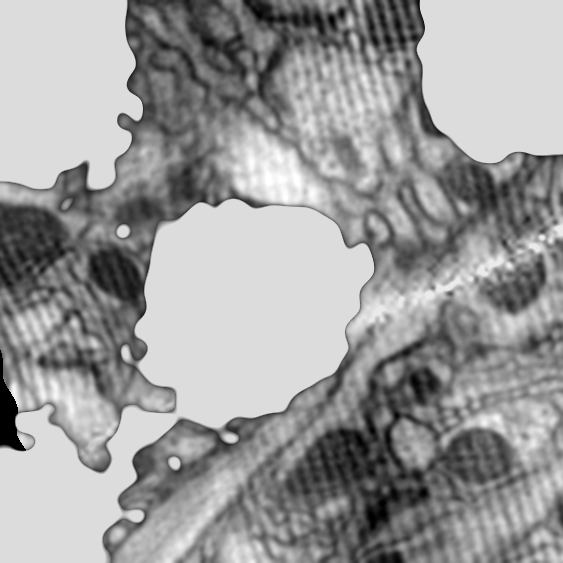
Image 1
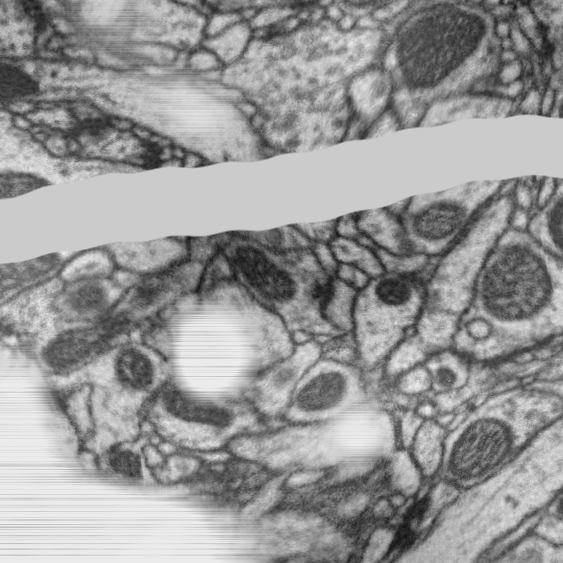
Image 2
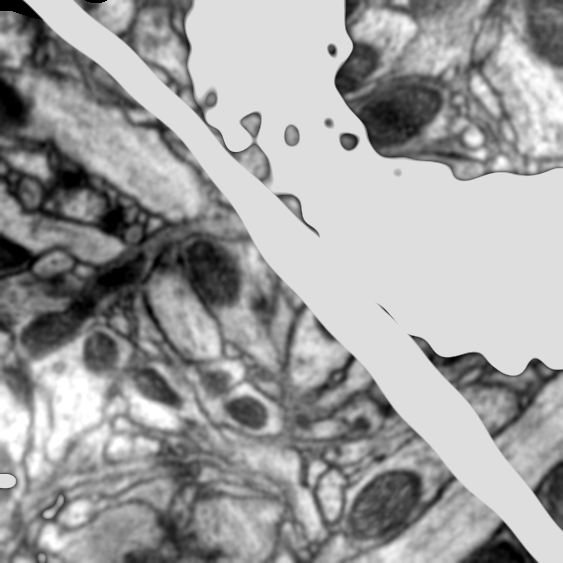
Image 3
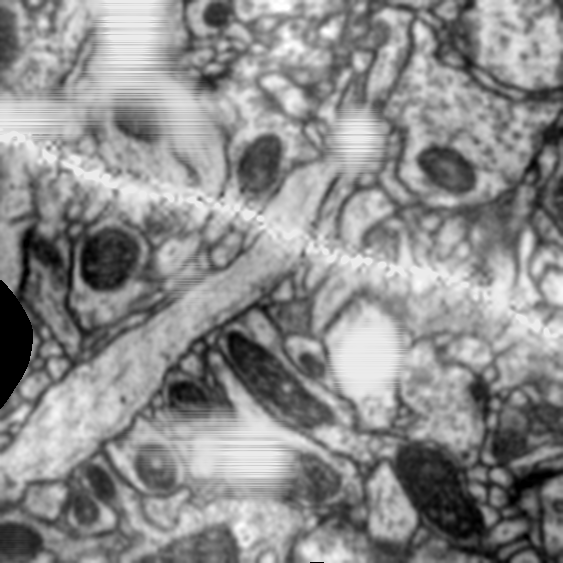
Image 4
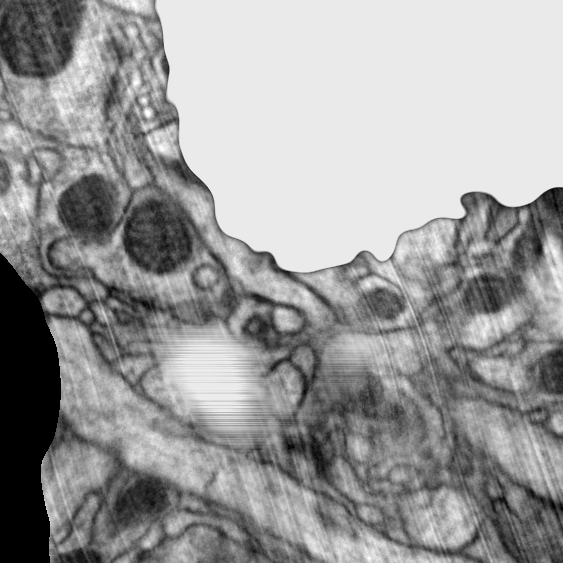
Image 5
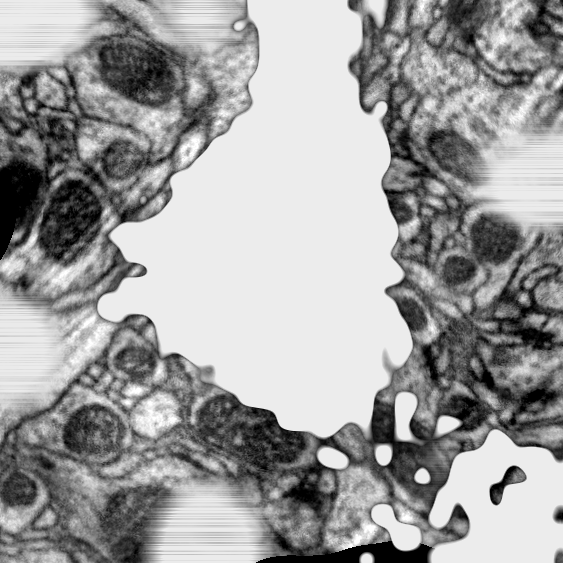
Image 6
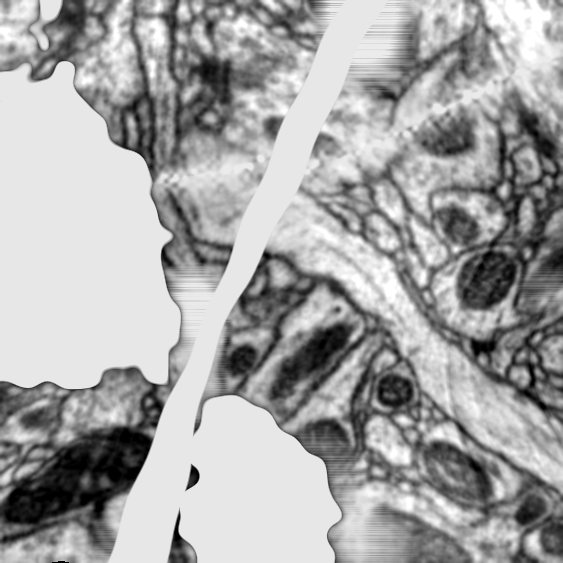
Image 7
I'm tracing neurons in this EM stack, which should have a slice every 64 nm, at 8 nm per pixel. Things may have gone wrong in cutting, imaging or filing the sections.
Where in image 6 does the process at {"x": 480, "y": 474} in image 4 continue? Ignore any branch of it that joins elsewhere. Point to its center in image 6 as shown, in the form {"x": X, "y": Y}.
{"x": 445, "y": 443}

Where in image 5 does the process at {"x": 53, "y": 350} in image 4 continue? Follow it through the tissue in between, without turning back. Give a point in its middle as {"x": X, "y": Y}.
{"x": 94, "y": 291}

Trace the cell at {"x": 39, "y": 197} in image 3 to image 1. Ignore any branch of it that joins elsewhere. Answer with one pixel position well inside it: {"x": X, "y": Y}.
{"x": 76, "y": 189}

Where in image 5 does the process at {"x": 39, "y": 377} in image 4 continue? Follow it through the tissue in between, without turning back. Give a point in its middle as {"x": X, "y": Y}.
{"x": 111, "y": 352}

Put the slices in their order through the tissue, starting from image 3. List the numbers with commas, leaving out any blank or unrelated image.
3, 2, 5, 1, 6, 7, 4

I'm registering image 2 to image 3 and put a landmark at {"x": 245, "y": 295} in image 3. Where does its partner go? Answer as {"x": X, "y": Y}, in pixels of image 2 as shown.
{"x": 305, "y": 290}

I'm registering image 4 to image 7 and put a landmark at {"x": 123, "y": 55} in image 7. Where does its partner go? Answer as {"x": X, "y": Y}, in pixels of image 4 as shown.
{"x": 416, "y": 78}

